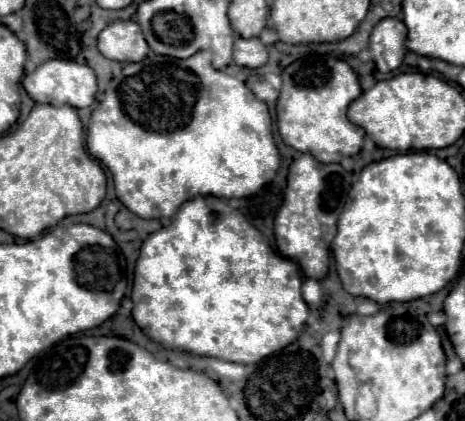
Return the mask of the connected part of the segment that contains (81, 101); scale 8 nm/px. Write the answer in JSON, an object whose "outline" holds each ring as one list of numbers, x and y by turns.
{"outline":[[50,59,42,63,34,73,24,75,22,85,26,93,36,101,36,103,48,103,48,105,70,105,70,107,90,107,94,103,96,95,96,75,88,65,80,65,76,61,66,61,66,59]]}

